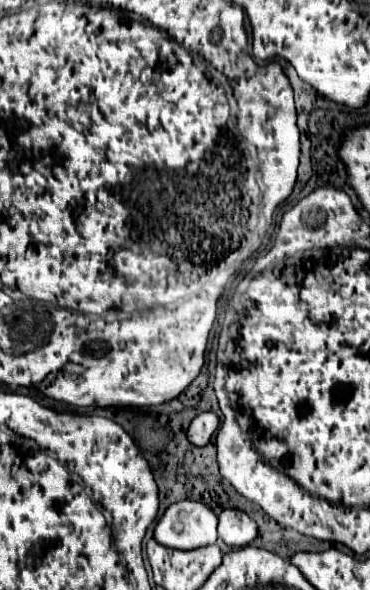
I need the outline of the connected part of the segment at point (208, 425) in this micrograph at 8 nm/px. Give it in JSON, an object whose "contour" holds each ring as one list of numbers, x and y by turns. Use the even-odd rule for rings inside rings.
{"contour":[[204,411,204,413,200,413,200,415,196,415,192,419,192,423,188,427,188,439,194,445,202,447,202,445,206,445,210,441,212,433,218,427,220,427,220,417,216,413,212,413,212,411]]}

